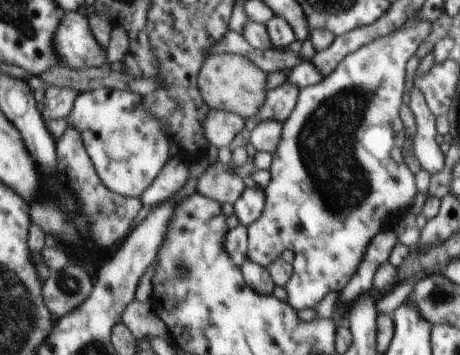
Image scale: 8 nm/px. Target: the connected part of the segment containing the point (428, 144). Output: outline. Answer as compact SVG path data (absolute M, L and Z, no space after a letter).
M412 87L410 95L410 111L414 115L416 123L416 135L414 135L413 149L414 155L420 162L424 171L435 174L444 169L444 156L441 153L438 143L436 143L436 117L428 109L424 95L420 93L418 87Z

